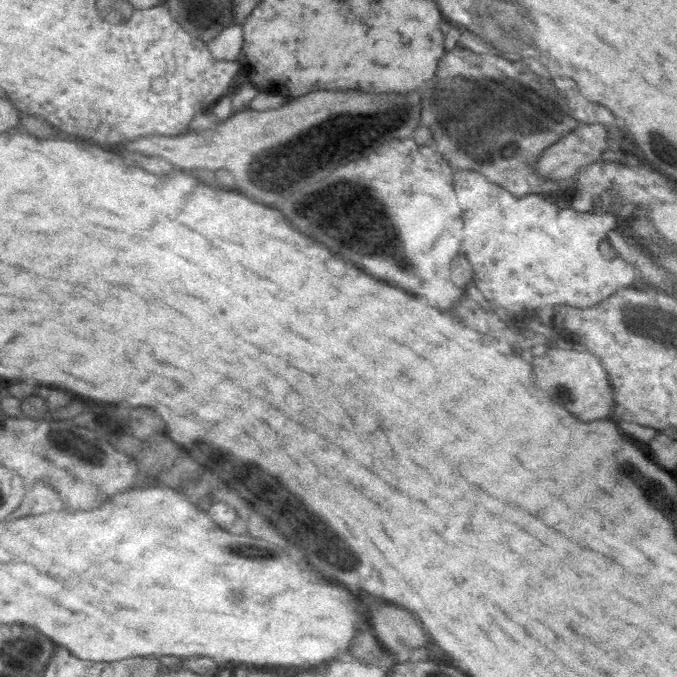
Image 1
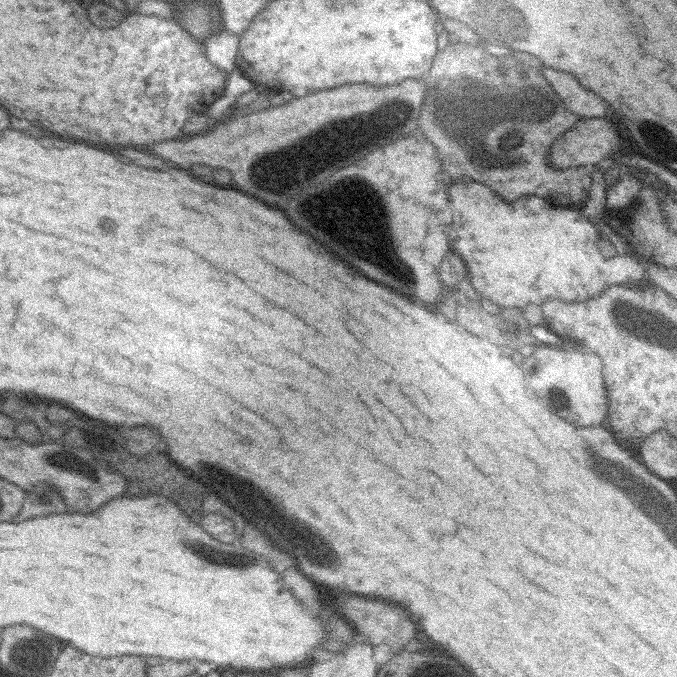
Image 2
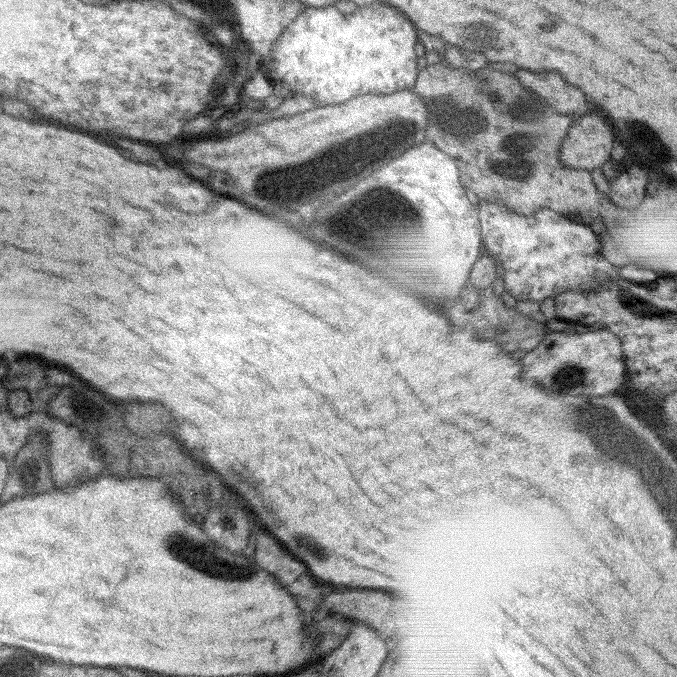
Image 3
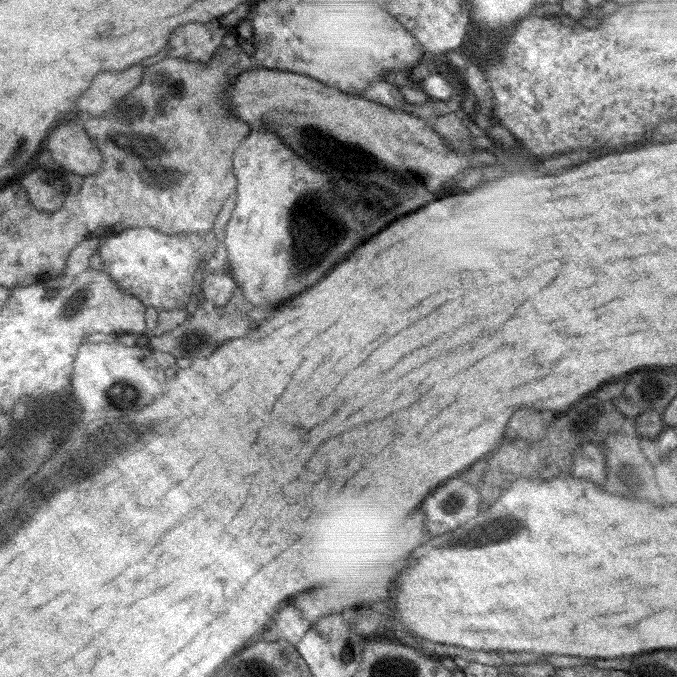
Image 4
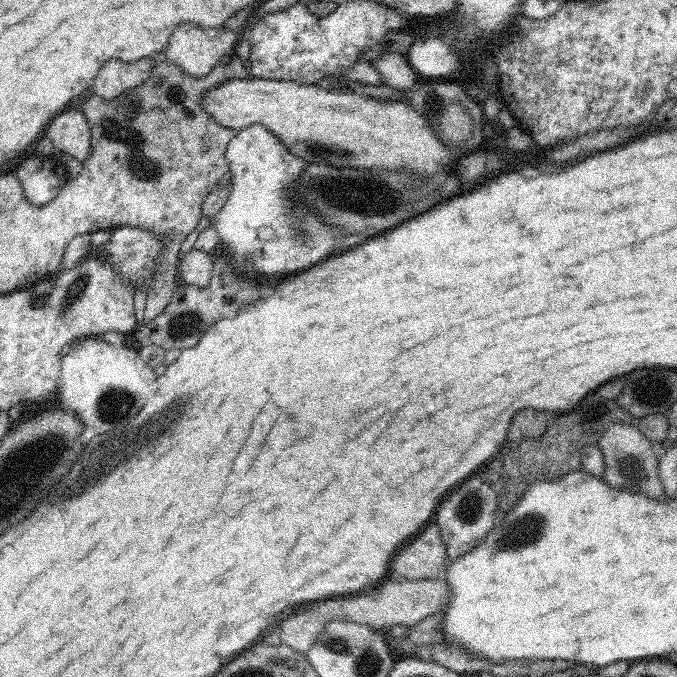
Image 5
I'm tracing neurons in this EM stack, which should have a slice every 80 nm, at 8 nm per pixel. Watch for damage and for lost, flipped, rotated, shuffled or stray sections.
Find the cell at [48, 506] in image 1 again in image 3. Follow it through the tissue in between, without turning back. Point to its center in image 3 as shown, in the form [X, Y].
[28, 474]

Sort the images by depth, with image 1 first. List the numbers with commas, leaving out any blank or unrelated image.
1, 2, 3, 4, 5

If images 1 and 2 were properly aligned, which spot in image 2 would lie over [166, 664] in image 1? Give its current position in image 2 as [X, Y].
[162, 666]

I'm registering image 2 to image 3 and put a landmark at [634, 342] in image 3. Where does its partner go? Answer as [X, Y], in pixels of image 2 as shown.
[617, 363]

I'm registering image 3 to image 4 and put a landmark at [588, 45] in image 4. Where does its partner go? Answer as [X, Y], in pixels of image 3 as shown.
[85, 18]

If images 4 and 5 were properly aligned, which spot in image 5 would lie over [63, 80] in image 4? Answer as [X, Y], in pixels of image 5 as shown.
[74, 65]

